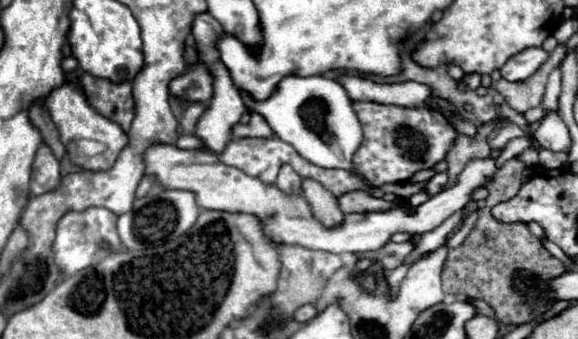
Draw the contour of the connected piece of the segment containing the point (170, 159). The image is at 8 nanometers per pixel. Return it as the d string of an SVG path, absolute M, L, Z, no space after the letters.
M153 144L145 152L145 174L155 174L157 182L165 188L179 188L189 190L195 194L197 204L203 210L221 210L231 214L251 214L259 218L263 232L277 242L283 244L299 244L311 250L325 250L333 254L353 252L365 254L375 252L385 246L393 234L397 232L411 232L411 234L425 234L437 228L443 220L447 220L457 210L465 208L471 200L471 190L483 186L495 174L495 160L473 160L465 166L459 174L459 180L453 188L445 188L439 194L431 196L425 204L411 208L409 204L401 208L393 208L387 212L363 212L363 214L345 214L343 222L333 228L325 228L313 214L311 206L303 198L303 194L283 194L275 184L265 184L259 178L251 178L243 174L243 170L235 166L227 166L219 162L215 154L203 150L179 150L175 146Z

